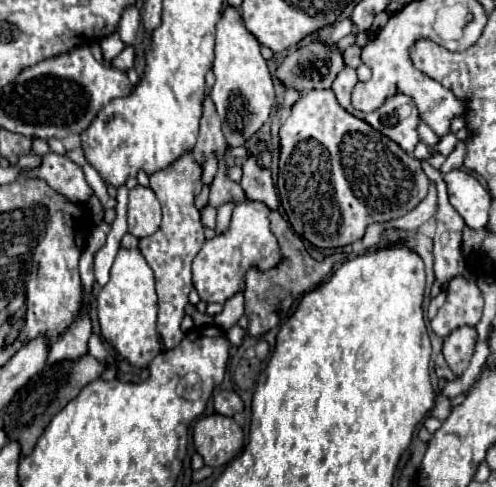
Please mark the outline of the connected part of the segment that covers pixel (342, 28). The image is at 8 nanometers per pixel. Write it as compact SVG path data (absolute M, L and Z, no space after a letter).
M344 18L344 20L338 20L338 22L334 24L334 30L332 30L332 42L336 44L340 38L348 36L350 32L352 32L352 22L350 22L348 18Z

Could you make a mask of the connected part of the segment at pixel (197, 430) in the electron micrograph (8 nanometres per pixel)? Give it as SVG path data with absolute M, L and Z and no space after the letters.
M222 414L200 418L194 426L192 438L204 464L212 468L228 464L245 445L244 433L238 422Z

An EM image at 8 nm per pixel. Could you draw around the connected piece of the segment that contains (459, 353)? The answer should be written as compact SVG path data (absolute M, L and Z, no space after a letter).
M460 326L458 330L450 332L444 338L442 354L444 354L450 370L456 376L462 376L462 372L468 368L476 342L478 342L478 332L474 326Z

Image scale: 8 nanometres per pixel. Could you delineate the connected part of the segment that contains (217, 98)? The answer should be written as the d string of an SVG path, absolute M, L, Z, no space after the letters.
M228 6L216 24L216 58L214 74L216 84L210 98L222 120L222 132L230 146L244 146L250 136L254 136L260 126L268 120L274 106L274 82L260 54L260 42L250 34L242 22L242 12L236 6Z

